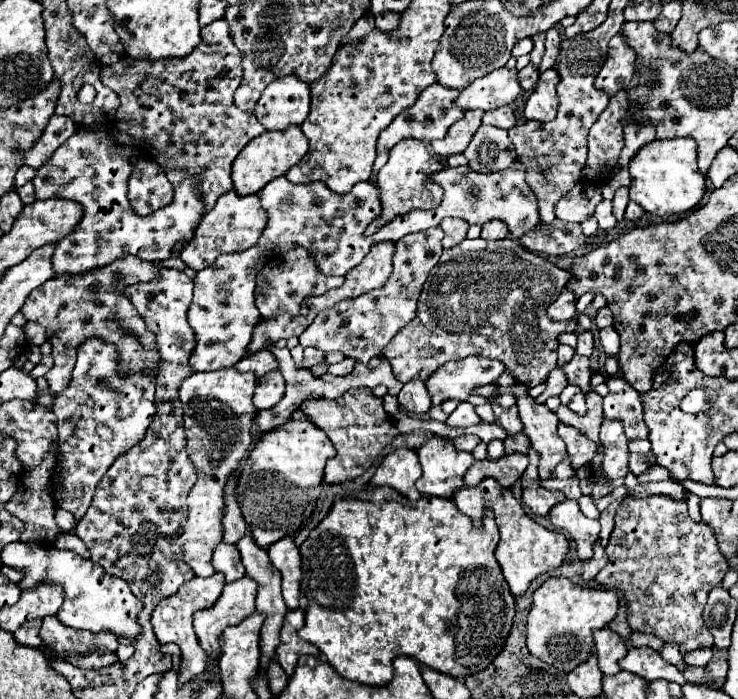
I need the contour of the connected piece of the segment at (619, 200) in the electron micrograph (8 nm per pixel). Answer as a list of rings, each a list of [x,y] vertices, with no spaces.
[[[618,188],[616,190],[616,196],[612,200],[614,208],[612,208],[612,214],[616,216],[616,220],[622,220],[624,218],[624,210],[626,210],[626,204],[628,204],[628,188]]]

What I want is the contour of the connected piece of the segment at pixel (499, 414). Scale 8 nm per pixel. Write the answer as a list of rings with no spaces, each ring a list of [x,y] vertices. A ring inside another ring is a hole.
[[[492,406],[494,408],[494,416],[496,416],[496,424],[506,428],[508,434],[518,434],[522,432],[522,422],[520,422],[520,416],[518,416],[518,408],[500,408],[500,406]]]

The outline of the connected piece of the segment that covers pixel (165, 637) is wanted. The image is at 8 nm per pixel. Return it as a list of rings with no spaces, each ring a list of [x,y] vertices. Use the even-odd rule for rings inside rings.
[[[214,572],[210,578],[196,578],[194,576],[192,580],[182,584],[182,588],[174,596],[164,598],[152,612],[152,626],[154,626],[154,634],[156,634],[158,642],[160,644],[174,642],[182,650],[182,678],[180,680],[194,678],[196,674],[202,674],[206,670],[206,652],[202,652],[202,648],[198,644],[198,638],[194,634],[192,614],[196,610],[214,606],[214,602],[222,594],[222,588],[224,588],[224,576],[218,574],[218,572]]]

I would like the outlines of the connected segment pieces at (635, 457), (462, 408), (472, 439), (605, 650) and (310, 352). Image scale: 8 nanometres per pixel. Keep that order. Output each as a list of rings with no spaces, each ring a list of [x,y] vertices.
[[[632,454],[630,456],[630,472],[632,474],[642,474],[642,472],[646,472],[646,468],[648,468],[650,464],[646,462],[646,456],[642,456],[642,454]]]
[[[460,402],[446,420],[448,426],[456,426],[456,428],[468,428],[468,426],[480,424],[480,422],[482,422],[482,418],[474,412],[474,406],[468,402]]]
[[[464,434],[464,436],[454,438],[454,446],[458,450],[466,450],[466,452],[472,452],[478,446],[478,442],[480,442],[480,438],[474,436],[474,434]]]
[[[608,626],[594,630],[594,648],[596,648],[600,670],[604,674],[616,674],[620,670],[618,660],[624,658],[628,652],[622,636],[616,634],[614,630],[610,630]]]
[[[304,348],[304,368],[312,368],[314,364],[320,364],[324,360],[324,352],[316,350],[316,348]]]

